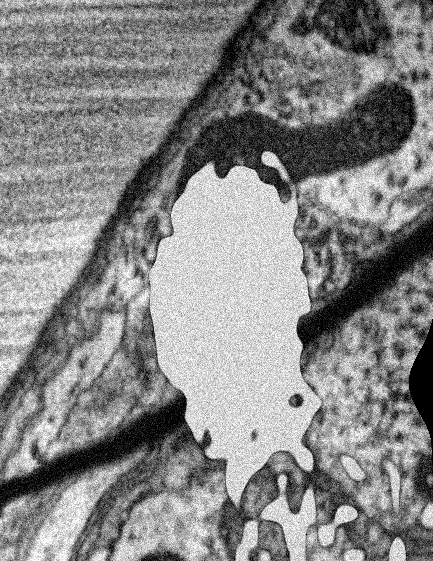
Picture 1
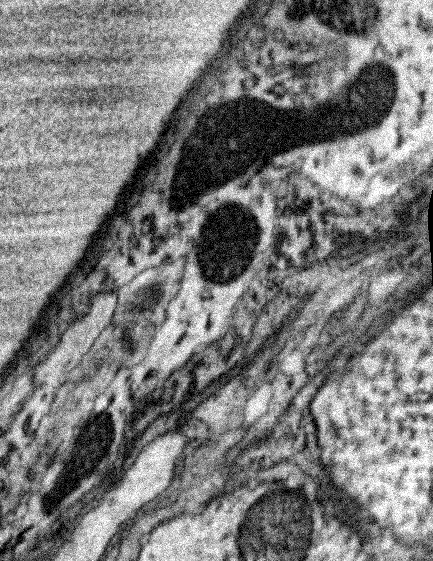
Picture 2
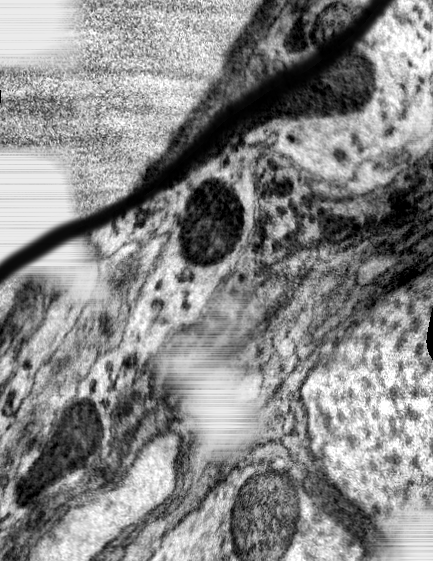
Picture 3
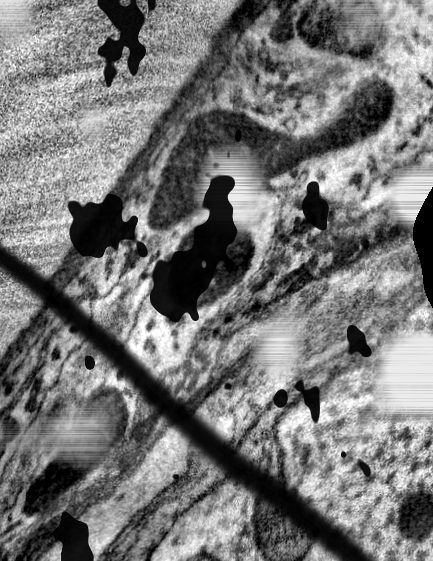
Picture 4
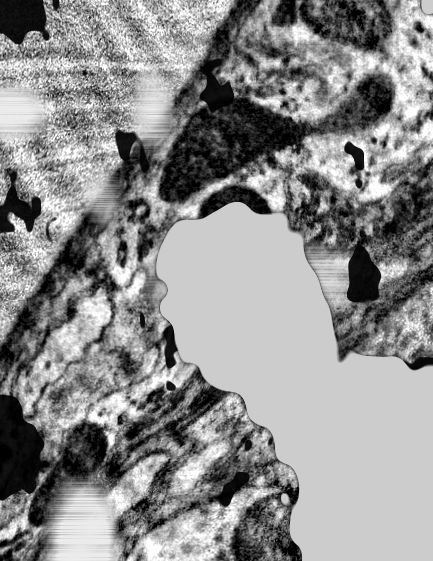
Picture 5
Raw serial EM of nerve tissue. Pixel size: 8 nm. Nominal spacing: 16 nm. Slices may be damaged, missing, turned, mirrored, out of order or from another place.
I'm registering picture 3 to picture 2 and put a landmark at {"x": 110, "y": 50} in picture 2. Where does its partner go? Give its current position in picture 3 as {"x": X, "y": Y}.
{"x": 118, "y": 65}

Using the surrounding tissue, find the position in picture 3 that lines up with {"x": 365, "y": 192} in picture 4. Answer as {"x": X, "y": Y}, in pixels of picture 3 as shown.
{"x": 351, "y": 172}

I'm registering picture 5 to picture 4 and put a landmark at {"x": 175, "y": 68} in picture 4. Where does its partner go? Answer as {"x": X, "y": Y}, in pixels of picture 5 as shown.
{"x": 174, "y": 76}

